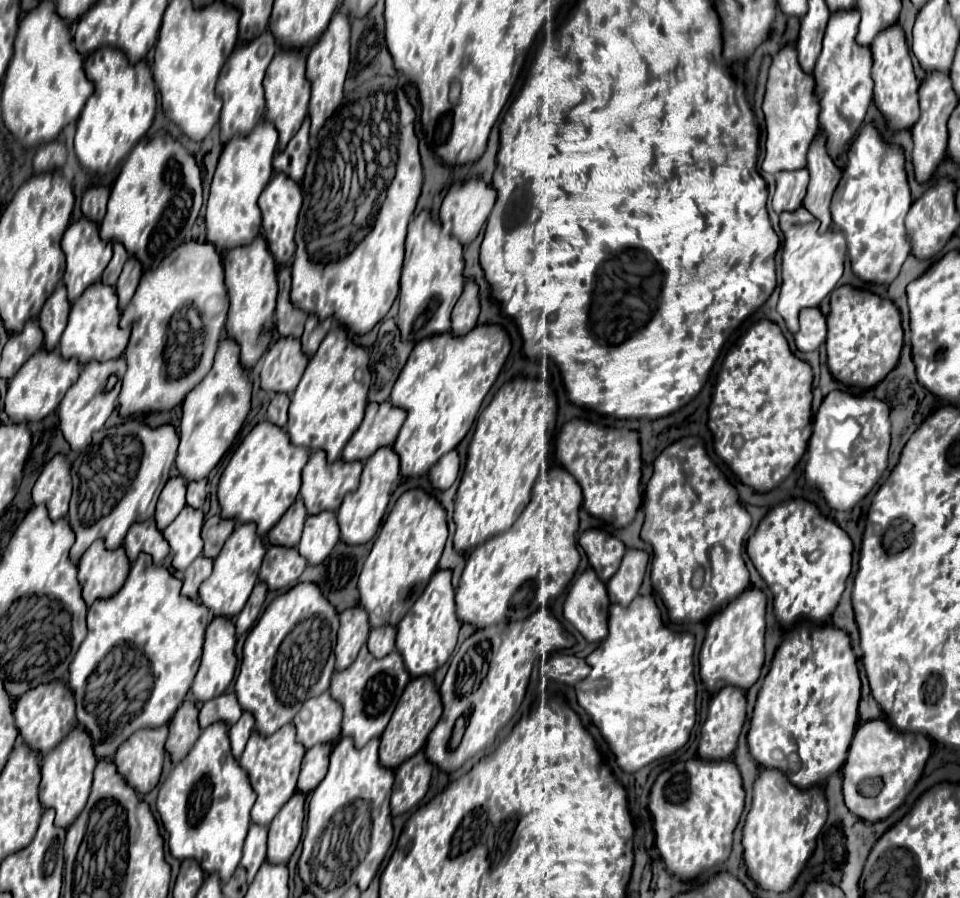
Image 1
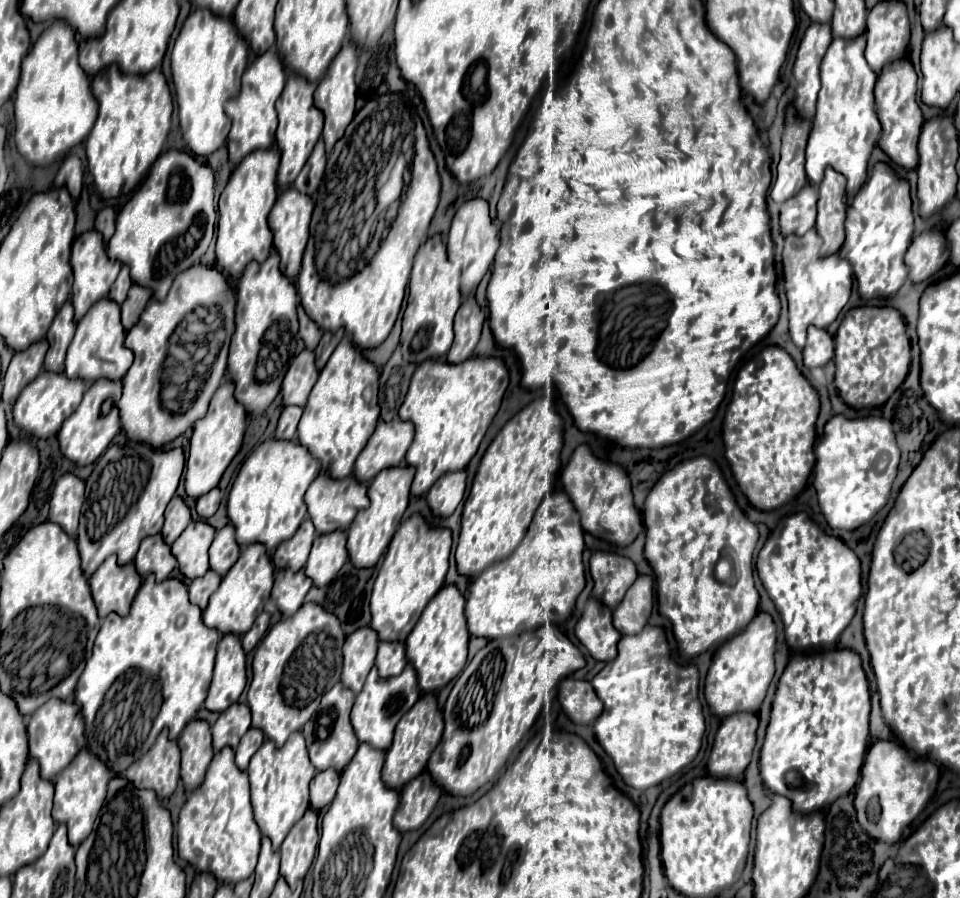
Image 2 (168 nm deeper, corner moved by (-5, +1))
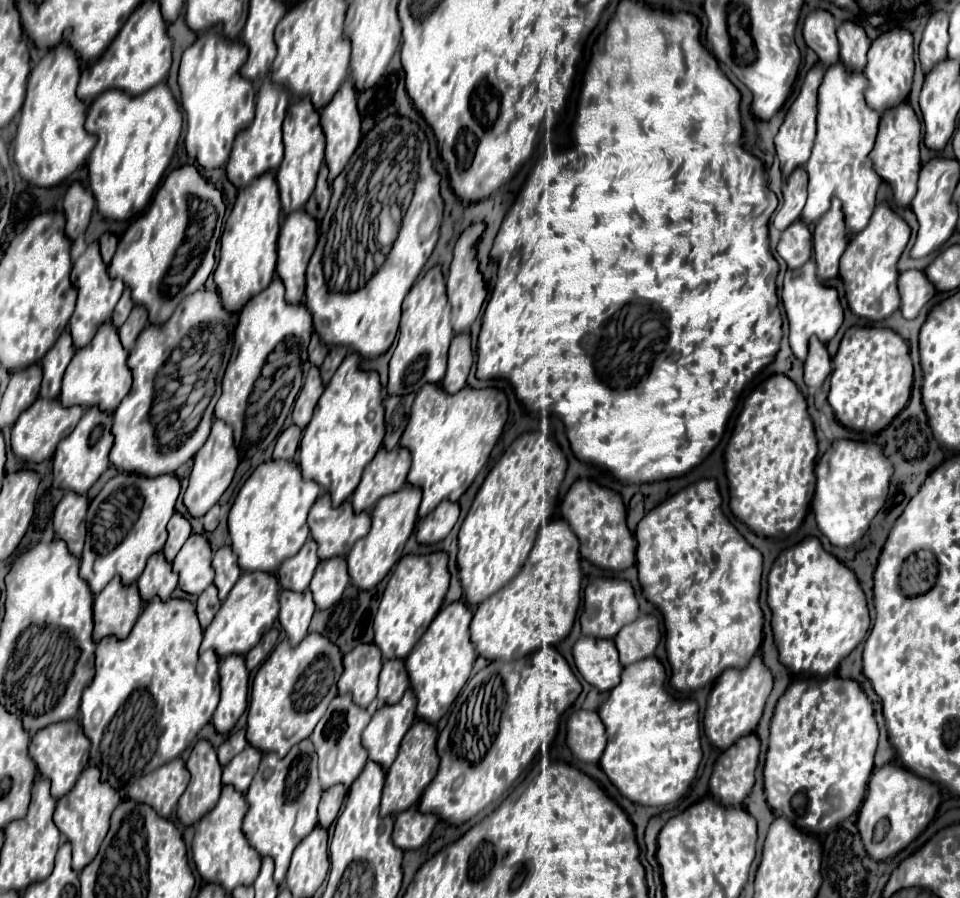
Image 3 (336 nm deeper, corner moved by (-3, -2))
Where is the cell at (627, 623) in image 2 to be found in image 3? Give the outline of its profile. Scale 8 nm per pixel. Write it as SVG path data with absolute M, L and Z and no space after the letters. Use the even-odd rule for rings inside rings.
M640 615L638 621L630 623L614 637L614 643L620 655L620 665L634 665L636 661L648 659L656 653L660 643L660 625L656 617Z

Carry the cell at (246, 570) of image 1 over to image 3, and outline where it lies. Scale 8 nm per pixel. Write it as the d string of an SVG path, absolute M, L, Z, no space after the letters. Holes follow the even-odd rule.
M244 573L230 591L228 599L222 603L210 627L204 631L202 653L212 649L220 659L224 659L228 655L246 655L248 649L254 649L260 637L268 629L272 629L274 621L278 619L280 613L278 591L280 585L272 573Z

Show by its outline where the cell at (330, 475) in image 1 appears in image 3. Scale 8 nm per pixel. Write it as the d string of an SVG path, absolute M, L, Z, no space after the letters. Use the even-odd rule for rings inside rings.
M326 493L324 497L320 497L314 507L310 509L310 515L308 515L308 525L310 525L310 533L312 533L312 539L316 541L318 545L318 555L320 559L332 559L332 557L346 557L352 549L352 545L360 539L360 537L366 537L366 533L370 531L370 525L372 525L372 519L368 513L354 513L352 511L352 505L350 501L342 503L340 507L332 507L332 501L330 501L330 495Z

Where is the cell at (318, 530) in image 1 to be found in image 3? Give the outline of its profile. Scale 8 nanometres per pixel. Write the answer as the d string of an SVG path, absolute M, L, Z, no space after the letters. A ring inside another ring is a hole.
M334 557L320 561L316 567L316 573L310 583L310 591L314 595L316 609L330 609L342 599L344 589L348 587L350 577L346 571L346 559L344 557Z

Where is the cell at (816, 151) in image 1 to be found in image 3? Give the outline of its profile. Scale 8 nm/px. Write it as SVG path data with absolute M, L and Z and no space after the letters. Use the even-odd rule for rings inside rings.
M834 199L830 211L816 223L814 231L814 261L820 283L828 283L838 277L838 263L848 245L846 233L840 201Z

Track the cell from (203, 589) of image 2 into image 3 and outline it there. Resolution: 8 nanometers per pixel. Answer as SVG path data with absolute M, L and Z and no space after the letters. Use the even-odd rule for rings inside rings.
M212 585L208 587L200 597L198 597L198 603L196 603L196 615L198 615L198 621L202 625L202 629L206 629L212 619L216 617L218 609L220 609L220 599L218 599L218 589Z

